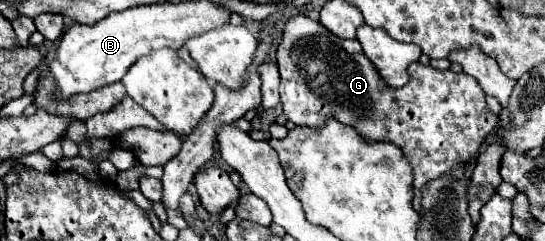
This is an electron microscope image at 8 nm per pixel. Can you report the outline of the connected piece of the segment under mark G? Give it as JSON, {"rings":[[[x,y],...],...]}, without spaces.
{"rings":[[[291,16],[287,20],[277,46],[277,66],[281,74],[281,104],[287,120],[297,126],[313,128],[323,126],[325,116],[331,114],[339,122],[359,130],[363,138],[371,142],[393,142],[403,150],[405,158],[413,166],[413,206],[417,212],[421,212],[421,188],[429,180],[439,178],[443,172],[469,162],[485,136],[497,126],[497,116],[487,108],[485,94],[475,78],[467,74],[453,74],[449,70],[441,72],[417,62],[409,68],[411,78],[403,88],[389,88],[379,78],[375,66],[365,58],[357,40],[343,40],[307,16]]]}

